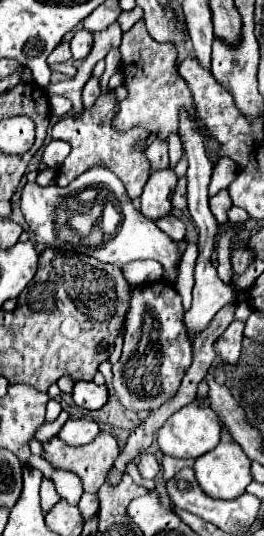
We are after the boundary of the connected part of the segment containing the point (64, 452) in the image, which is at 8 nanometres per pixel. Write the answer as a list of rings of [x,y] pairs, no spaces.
[[[99,432],[93,442],[83,446],[67,446],[59,436],[43,442],[43,458],[57,468],[75,472],[83,480],[83,490],[91,494],[99,492],[117,456],[119,446],[109,432]]]

